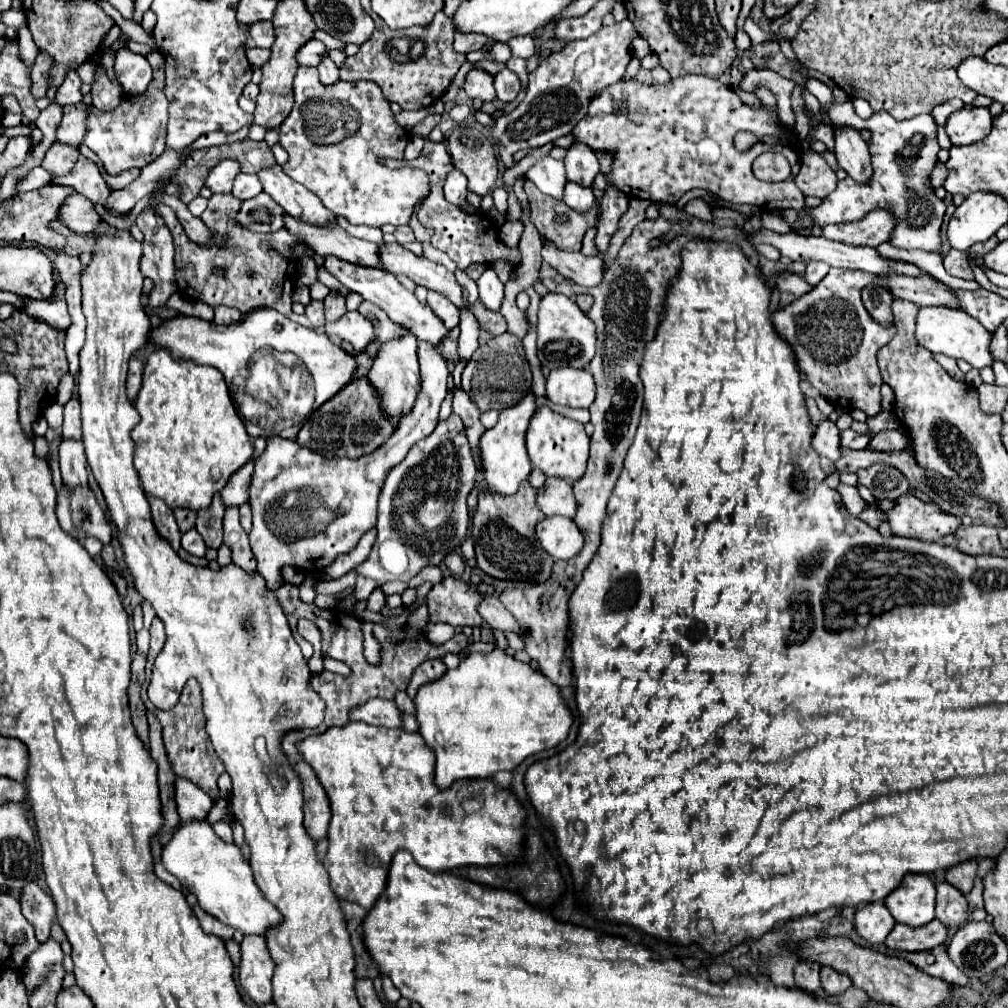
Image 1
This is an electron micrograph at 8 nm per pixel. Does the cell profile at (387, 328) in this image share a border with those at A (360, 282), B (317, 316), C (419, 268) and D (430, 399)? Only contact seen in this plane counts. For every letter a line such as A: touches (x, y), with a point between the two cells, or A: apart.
A: touches (386, 313)
B: apart
C: apart
D: apart

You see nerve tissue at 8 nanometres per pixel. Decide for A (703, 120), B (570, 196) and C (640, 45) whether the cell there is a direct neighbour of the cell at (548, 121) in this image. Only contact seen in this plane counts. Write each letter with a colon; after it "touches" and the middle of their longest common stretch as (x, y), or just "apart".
A: touches (590, 103)
B: apart
C: touches (631, 45)

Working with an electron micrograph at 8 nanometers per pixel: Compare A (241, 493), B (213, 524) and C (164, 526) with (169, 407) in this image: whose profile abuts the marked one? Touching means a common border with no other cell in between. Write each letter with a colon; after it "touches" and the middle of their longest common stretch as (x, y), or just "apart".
A: touches (233, 474)
B: touches (209, 504)
C: touches (161, 499)

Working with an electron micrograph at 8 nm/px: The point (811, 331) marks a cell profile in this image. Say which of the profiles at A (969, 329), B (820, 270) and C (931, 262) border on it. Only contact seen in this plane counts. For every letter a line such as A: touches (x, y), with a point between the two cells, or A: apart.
A: touches (938, 306)
B: touches (822, 278)
C: touches (935, 277)

